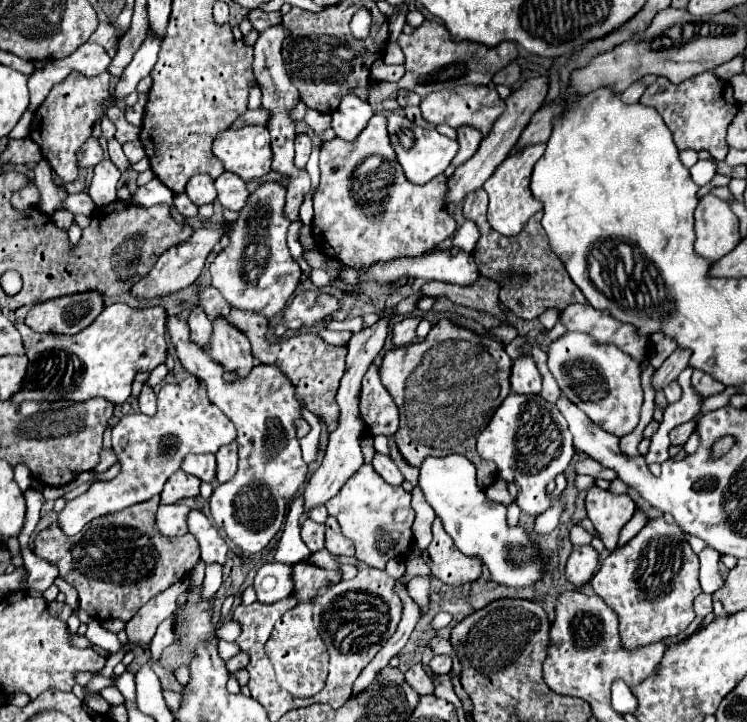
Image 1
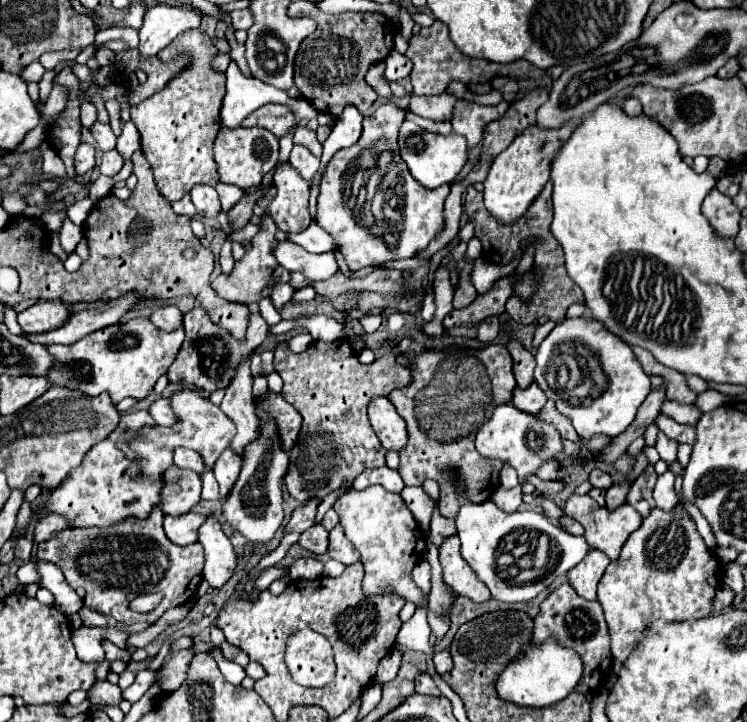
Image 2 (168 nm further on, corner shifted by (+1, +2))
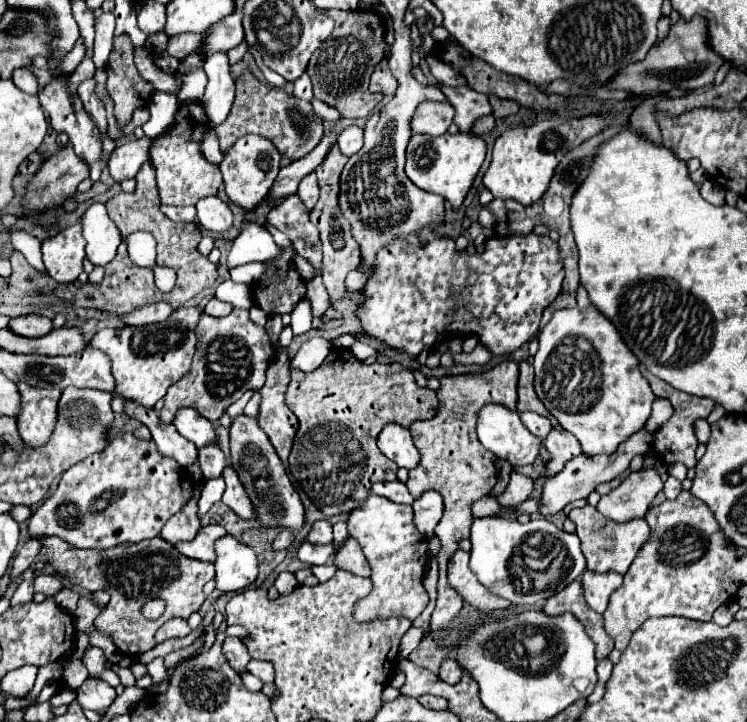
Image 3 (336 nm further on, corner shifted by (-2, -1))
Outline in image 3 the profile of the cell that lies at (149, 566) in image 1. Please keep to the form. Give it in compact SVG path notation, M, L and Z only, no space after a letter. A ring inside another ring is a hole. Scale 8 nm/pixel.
M56 536L38 538L42 538L40 558L52 564L64 580L90 592L106 590L112 596L108 606L96 618L96 630L106 634L124 656L140 656L142 652L152 650L156 646L154 632L166 620L188 620L190 614L198 612L206 600L202 588L208 580L214 578L214 564L180 556L178 550L160 536L132 546L116 546L112 550L76 550ZM154 598L162 598L166 602L166 610L160 618L146 620L142 616L142 606Z

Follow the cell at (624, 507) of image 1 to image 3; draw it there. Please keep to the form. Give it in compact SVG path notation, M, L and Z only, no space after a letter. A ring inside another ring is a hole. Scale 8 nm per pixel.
M592 506L574 508L568 518L576 524L576 536L580 538L580 548L586 558L586 570L592 570L596 574L604 574L604 572L626 574L632 560L640 552L640 548L650 540L650 526L646 520L628 520L622 524L616 524L616 522L606 524L606 518L602 518L602 514Z

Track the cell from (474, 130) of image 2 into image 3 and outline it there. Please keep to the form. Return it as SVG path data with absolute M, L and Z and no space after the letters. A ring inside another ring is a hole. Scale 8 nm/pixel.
M438 84L438 86L444 92L444 96L448 98L448 102L454 106L454 110L456 110L454 122L460 126L462 132L470 132L476 118L492 112L492 108L488 104L488 96L472 90L470 86L456 86L456 88L450 88L444 84Z

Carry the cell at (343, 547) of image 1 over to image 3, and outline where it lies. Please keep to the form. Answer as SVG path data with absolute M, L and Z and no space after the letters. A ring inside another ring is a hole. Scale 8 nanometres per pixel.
M354 538L346 540L344 546L336 552L334 564L336 564L336 568L346 570L346 572L352 572L352 574L356 574L356 576L364 576L364 578L370 576L368 560L366 560L360 544L358 544Z

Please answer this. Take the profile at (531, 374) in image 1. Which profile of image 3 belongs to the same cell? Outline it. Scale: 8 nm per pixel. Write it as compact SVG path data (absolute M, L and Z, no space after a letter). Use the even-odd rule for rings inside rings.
M528 412L528 414L520 414L520 418L522 418L522 424L524 424L534 436L538 436L540 440L546 440L548 432L552 430L552 428L550 428L550 420L544 418L544 416L540 416L540 414Z

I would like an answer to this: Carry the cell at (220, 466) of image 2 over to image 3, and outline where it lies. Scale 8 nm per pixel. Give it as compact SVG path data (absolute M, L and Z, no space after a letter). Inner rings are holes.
M228 466L228 468L224 468L222 478L226 480L226 492L222 496L222 502L226 506L230 506L240 518L252 520L254 518L252 504L250 504L250 498L244 494L244 488L240 486L240 480L236 478L236 472Z

